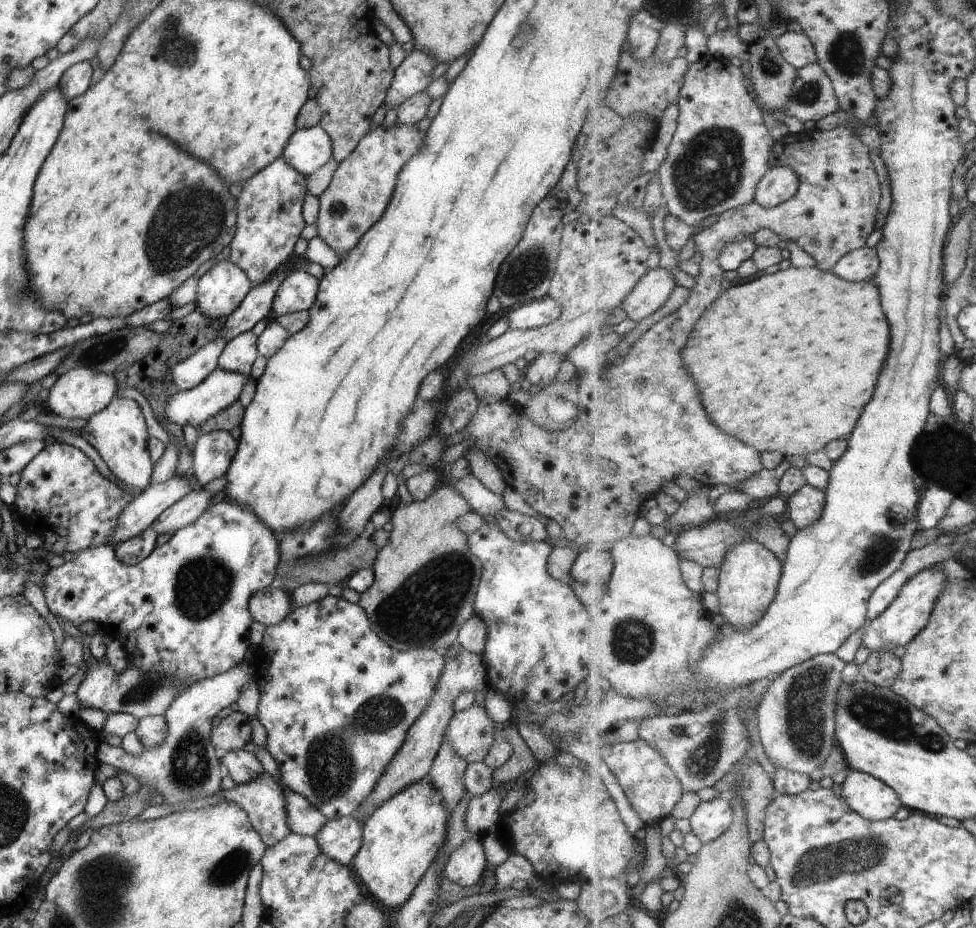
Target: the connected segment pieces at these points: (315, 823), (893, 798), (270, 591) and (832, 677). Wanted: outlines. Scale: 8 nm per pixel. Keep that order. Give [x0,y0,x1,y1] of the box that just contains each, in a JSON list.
[[283,789,326,837],[841,770,904,821],[247,586,294,627],[756,654,845,775]]

